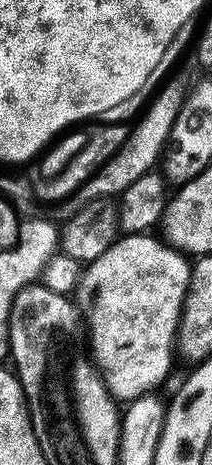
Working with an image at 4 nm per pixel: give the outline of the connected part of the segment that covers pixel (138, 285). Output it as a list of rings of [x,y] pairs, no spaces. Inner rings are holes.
[[[147,232],[134,233],[131,235],[121,236],[114,244],[106,250],[102,255],[98,255],[98,259],[89,262],[86,272],[82,277],[82,286],[88,292],[88,313],[86,309],[86,321],[90,326],[90,349],[94,354],[95,362],[98,364],[99,370],[102,372],[105,385],[108,386],[109,392],[114,396],[117,402],[127,403],[141,397],[144,393],[151,393],[168,377],[168,372],[172,369],[172,349],[177,348],[178,334],[180,332],[180,317],[184,311],[184,297],[188,294],[188,283],[192,279],[192,271],[190,261],[185,254],[172,245],[165,243],[159,236],[148,237]]]

